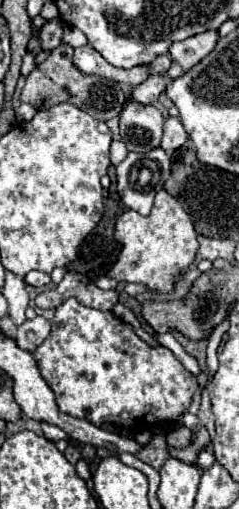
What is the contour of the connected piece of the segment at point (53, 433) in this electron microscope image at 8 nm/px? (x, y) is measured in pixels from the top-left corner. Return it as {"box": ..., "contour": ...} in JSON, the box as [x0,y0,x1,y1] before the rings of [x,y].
{"box":[41,423,69,441],"contour":[[[41,423],[41,429],[43,429],[43,433],[45,433],[45,437],[47,437],[49,441],[59,441],[59,439],[65,439],[65,441],[69,441],[69,435],[67,435],[63,429],[55,427],[55,425]]]}

